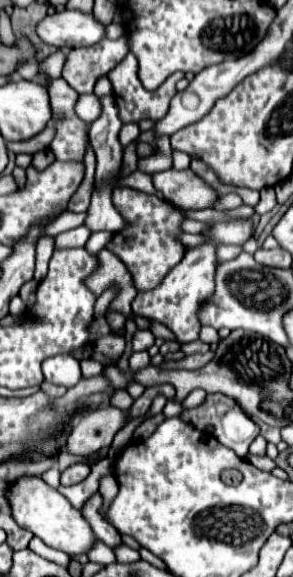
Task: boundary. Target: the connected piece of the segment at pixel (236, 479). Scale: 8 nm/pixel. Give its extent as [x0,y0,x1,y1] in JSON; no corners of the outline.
[221,469,243,485]

